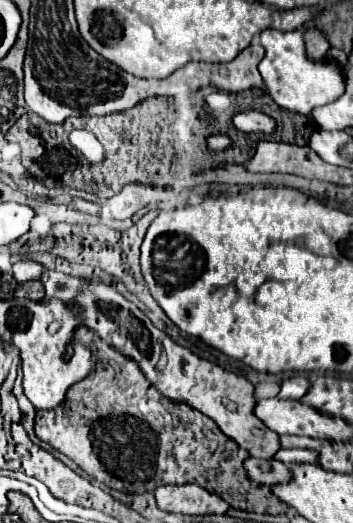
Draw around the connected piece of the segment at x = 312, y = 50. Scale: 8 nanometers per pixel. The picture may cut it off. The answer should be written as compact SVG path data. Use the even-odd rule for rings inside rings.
M306 31L304 33L304 43L306 43L306 55L312 61L320 61L326 57L326 51L330 49L328 39L320 31Z

